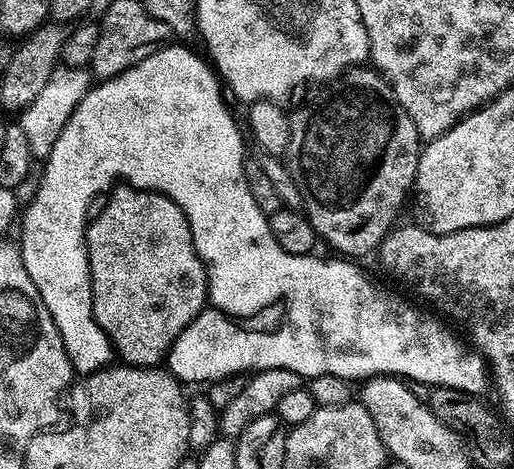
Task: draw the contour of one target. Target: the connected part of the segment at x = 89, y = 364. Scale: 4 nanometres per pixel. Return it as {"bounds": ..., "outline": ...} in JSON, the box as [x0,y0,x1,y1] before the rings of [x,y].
{"bounds":[18,46,490,396],"outline":[[[176,46],[163,47],[158,53],[138,61],[138,65],[118,73],[113,79],[97,82],[90,88],[86,97],[82,97],[78,109],[74,109],[70,121],[66,121],[58,141],[54,141],[54,149],[50,149],[47,160],[43,164],[43,167],[45,166],[44,176],[40,179],[40,188],[37,189],[32,204],[29,207],[27,204],[22,211],[22,222],[19,224],[19,227],[21,226],[20,239],[18,238],[20,256],[24,262],[26,273],[30,273],[30,281],[34,281],[46,309],[50,309],[50,317],[54,317],[54,325],[62,337],[62,345],[66,345],[66,353],[72,362],[73,372],[79,373],[81,376],[92,375],[96,371],[104,370],[114,359],[112,340],[108,338],[108,334],[100,328],[98,321],[94,321],[92,316],[92,282],[88,272],[86,232],[90,222],[88,202],[95,195],[102,194],[101,196],[103,196],[105,193],[111,192],[114,187],[112,179],[120,179],[116,181],[126,181],[129,187],[141,187],[144,191],[157,191],[160,195],[168,195],[180,206],[182,213],[186,213],[186,221],[190,221],[196,252],[200,255],[200,260],[204,262],[208,273],[208,303],[211,305],[205,306],[204,310],[198,313],[196,320],[173,341],[172,348],[168,350],[166,356],[167,370],[171,371],[180,380],[181,384],[201,383],[201,385],[207,385],[212,380],[224,379],[227,375],[255,373],[271,367],[281,367],[282,369],[290,369],[302,377],[308,378],[309,375],[312,379],[318,378],[319,375],[333,375],[336,379],[367,381],[373,376],[397,376],[404,381],[411,381],[413,384],[428,383],[427,385],[437,387],[453,387],[459,391],[465,391],[468,395],[483,396],[485,394],[483,391],[487,387],[489,390],[490,387],[490,368],[484,356],[471,346],[465,345],[463,347],[456,340],[455,333],[448,331],[447,325],[449,326],[449,324],[443,318],[440,318],[440,320],[435,319],[432,315],[423,315],[422,312],[416,311],[415,305],[410,300],[403,299],[400,295],[388,296],[378,284],[371,283],[352,264],[355,262],[349,261],[347,258],[332,257],[336,259],[324,260],[316,259],[315,254],[295,255],[294,253],[286,253],[286,249],[282,249],[282,245],[278,245],[278,241],[274,241],[274,233],[268,224],[268,216],[262,213],[262,209],[258,209],[258,205],[254,205],[254,197],[250,197],[250,189],[246,185],[246,173],[244,172],[246,162],[246,156],[244,156],[245,136],[242,131],[242,136],[240,136],[240,131],[236,128],[236,123],[232,120],[227,105],[224,104],[225,92],[222,90],[221,80],[215,70],[203,58],[200,60],[190,48]]]}

